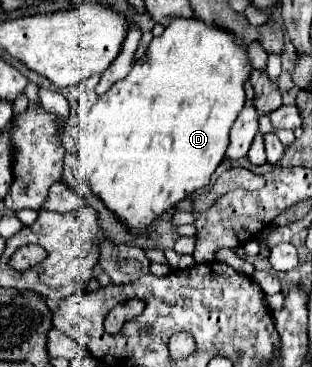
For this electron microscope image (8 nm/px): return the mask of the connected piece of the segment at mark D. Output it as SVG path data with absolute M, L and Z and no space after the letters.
M198 18L170 22L160 36L152 38L130 74L98 96L98 102L88 114L90 130L82 144L84 154L78 156L78 170L112 212L132 230L144 230L158 214L208 186L212 172L226 154L230 128L246 104L244 84L250 72L248 48L238 44L238 36L232 36L226 28L204 24Z

